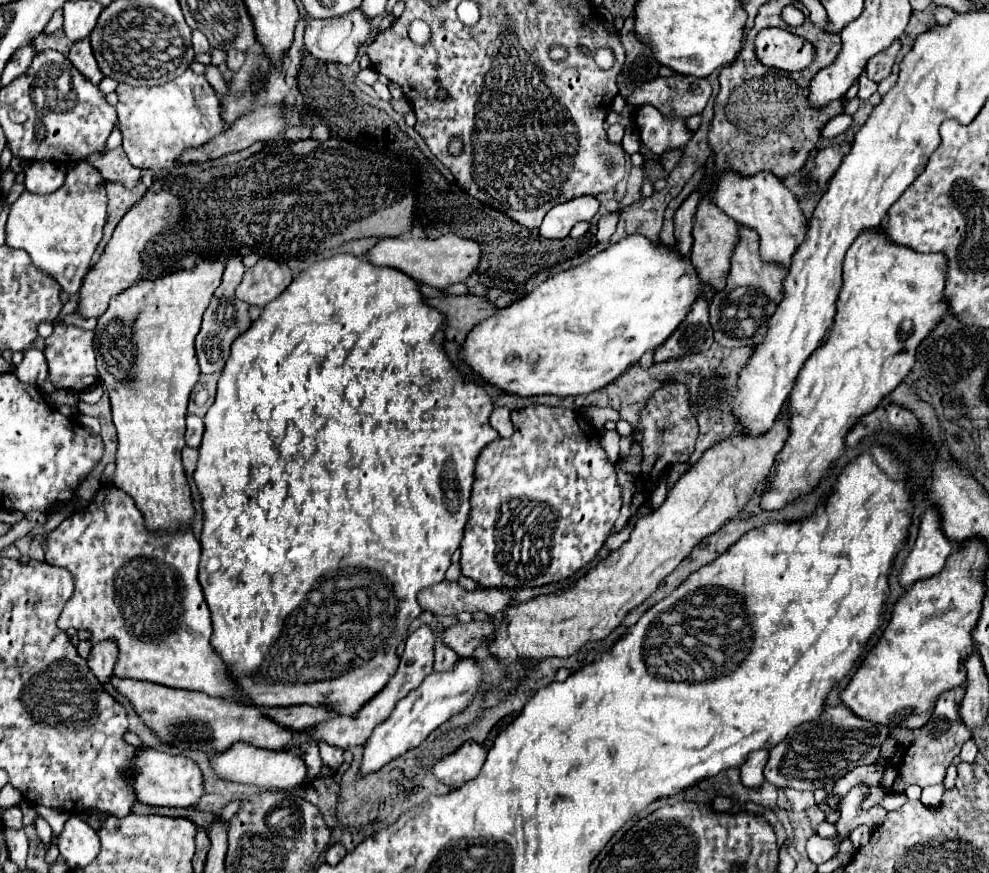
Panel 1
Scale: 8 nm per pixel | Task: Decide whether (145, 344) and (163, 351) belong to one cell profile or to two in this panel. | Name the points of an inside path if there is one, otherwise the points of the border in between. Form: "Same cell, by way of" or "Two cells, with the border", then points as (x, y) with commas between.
Same cell, by way of (152, 354)

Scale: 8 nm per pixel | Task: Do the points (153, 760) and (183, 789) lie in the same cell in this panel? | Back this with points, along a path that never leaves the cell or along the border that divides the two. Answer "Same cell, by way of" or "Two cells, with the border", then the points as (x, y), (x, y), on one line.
Same cell, by way of (162, 781)

